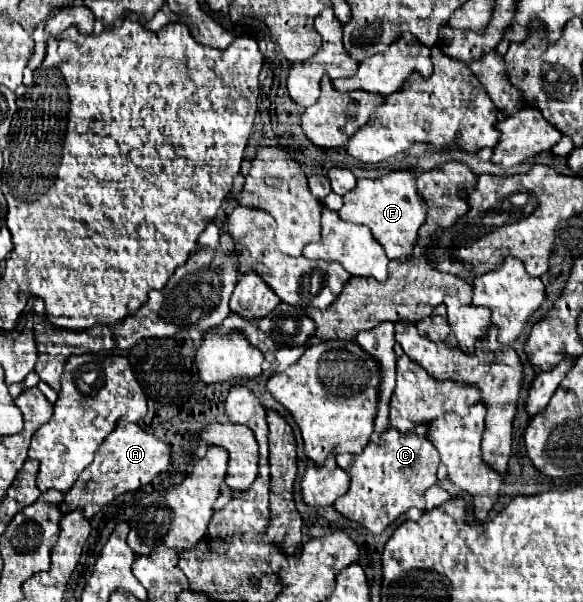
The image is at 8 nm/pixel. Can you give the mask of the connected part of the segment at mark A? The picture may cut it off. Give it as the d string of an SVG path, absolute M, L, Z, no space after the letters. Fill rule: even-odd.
M118 420L116 428L108 434L94 456L94 462L84 470L84 474L74 482L74 486L64 494L64 502L60 504L66 512L82 510L90 520L102 506L110 504L116 496L138 490L140 486L152 482L152 478L170 468L172 450L166 442L158 440L154 434L146 432L134 422Z

